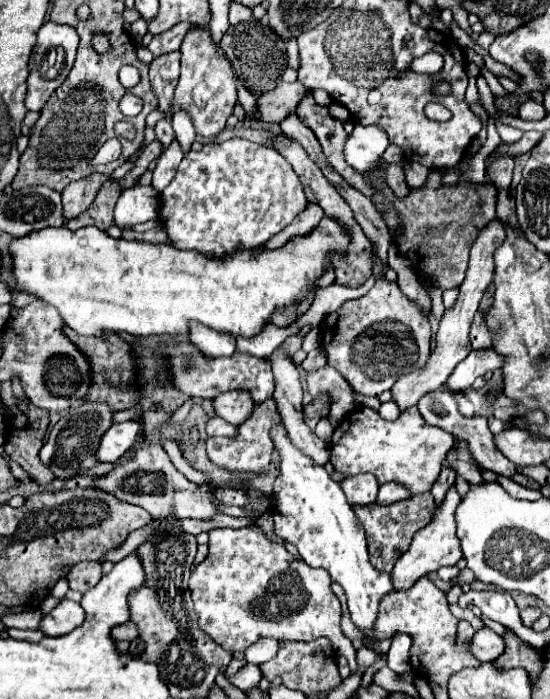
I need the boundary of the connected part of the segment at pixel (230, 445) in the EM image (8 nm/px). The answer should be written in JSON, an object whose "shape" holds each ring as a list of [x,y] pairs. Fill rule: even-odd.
{"shape":[[[270,398],[262,404],[256,404],[254,414],[240,426],[240,432],[236,438],[214,438],[212,436],[206,440],[206,452],[208,452],[210,462],[214,466],[230,470],[230,472],[254,472],[254,474],[266,472],[270,468],[270,462],[268,464],[256,464],[256,456],[262,456],[262,458],[268,456],[272,460],[272,452],[276,450],[276,446],[274,446],[274,440],[270,438],[270,430],[278,424],[282,424],[282,416],[278,414],[276,400]]]}

